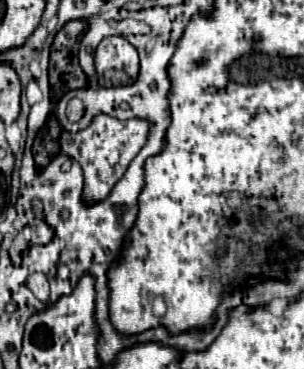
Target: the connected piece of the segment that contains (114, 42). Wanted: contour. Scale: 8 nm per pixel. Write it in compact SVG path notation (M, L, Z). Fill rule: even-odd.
M122 36L104 38L96 48L94 58L100 76L104 76L104 72L108 70L118 70L124 72L130 80L134 80L138 74L138 52Z

